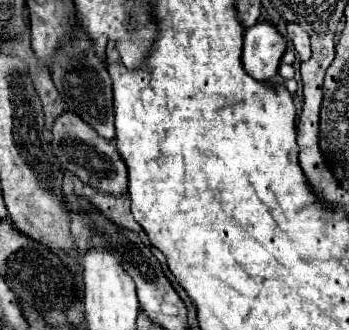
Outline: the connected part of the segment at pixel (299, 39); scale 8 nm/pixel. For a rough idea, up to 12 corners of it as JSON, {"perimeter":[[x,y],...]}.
{"perimeter":[[287,23],[287,37],[301,61],[311,57],[309,35],[297,23]]}

